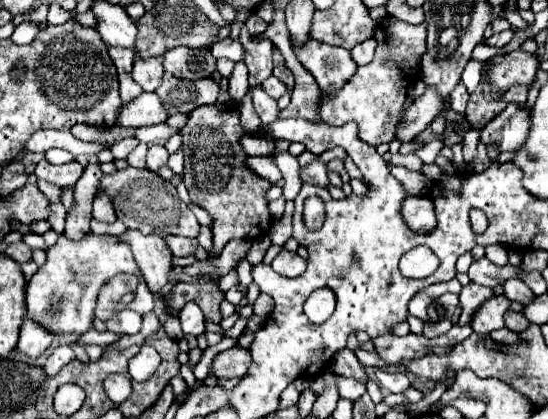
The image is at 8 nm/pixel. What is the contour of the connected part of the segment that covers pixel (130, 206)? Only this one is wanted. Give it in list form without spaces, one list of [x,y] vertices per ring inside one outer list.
[[[128,167],[124,171],[116,171],[114,175],[106,175],[100,183],[100,191],[112,197],[116,215],[128,229],[138,229],[146,235],[182,235],[190,239],[198,237],[200,233],[198,219],[194,217],[190,207],[184,201],[180,201],[176,187],[150,169]]]

